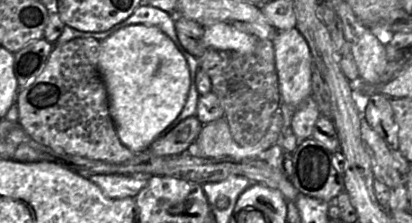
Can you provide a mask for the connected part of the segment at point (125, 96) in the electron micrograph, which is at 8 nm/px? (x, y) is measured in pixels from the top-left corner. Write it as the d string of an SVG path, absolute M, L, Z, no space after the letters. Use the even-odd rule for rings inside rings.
M133 24L101 41L99 70L108 94L109 113L122 144L134 155L149 146L179 116L190 89L186 58L158 27Z

